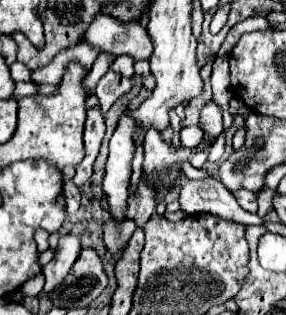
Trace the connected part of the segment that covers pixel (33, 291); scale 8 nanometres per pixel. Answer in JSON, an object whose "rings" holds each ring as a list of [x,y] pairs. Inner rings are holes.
{"rings":[[[30,278],[30,280],[22,286],[22,292],[24,292],[26,296],[38,296],[38,292],[42,290],[42,286],[44,286],[44,278]]]}

